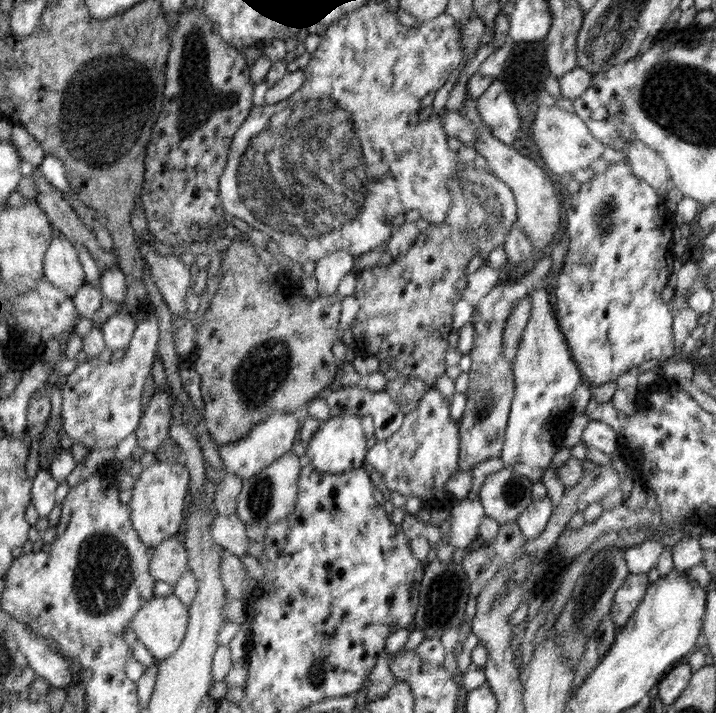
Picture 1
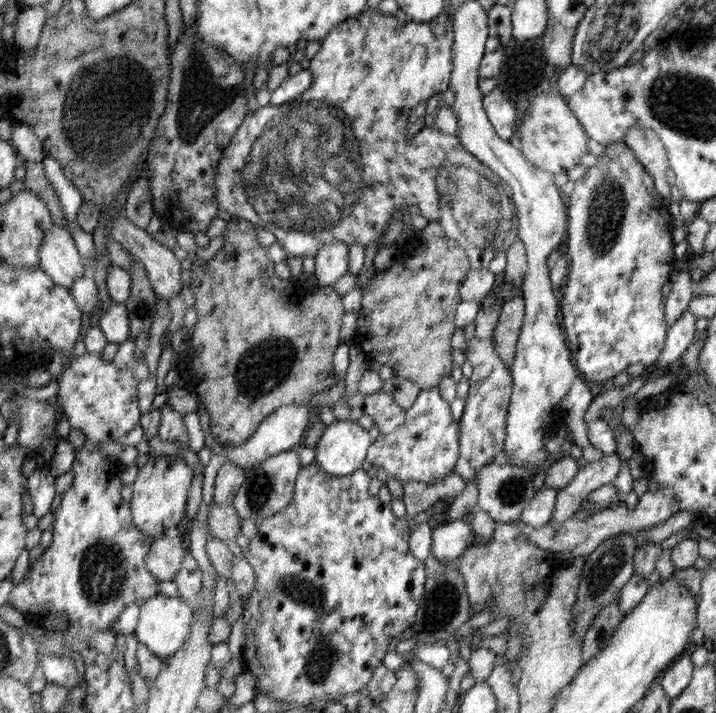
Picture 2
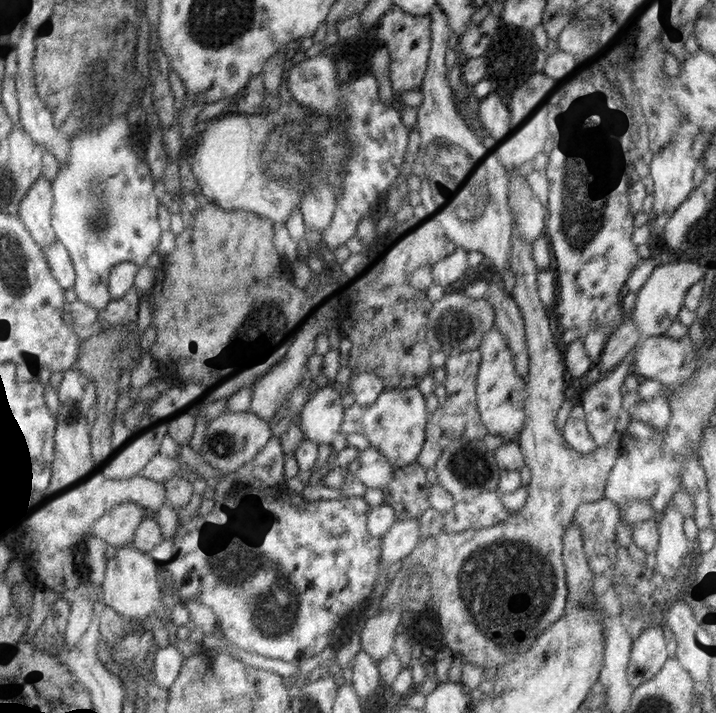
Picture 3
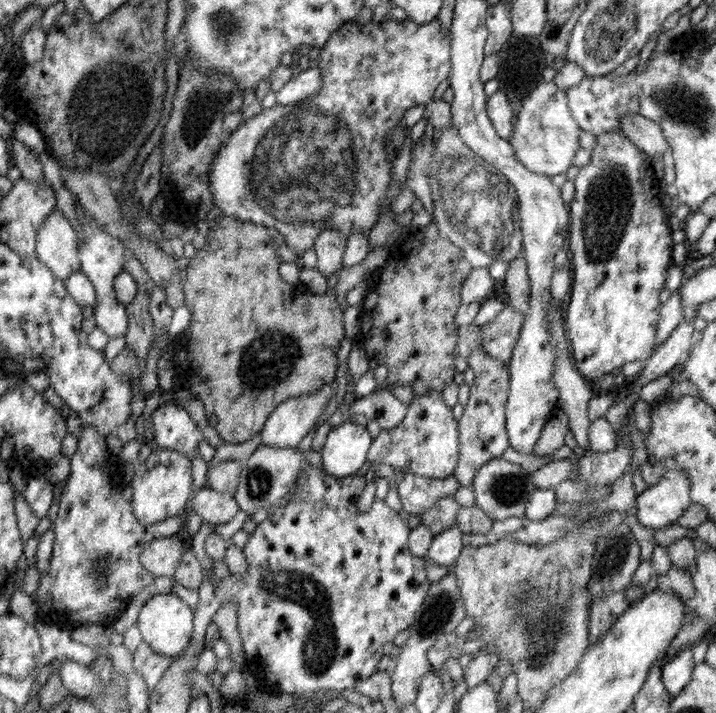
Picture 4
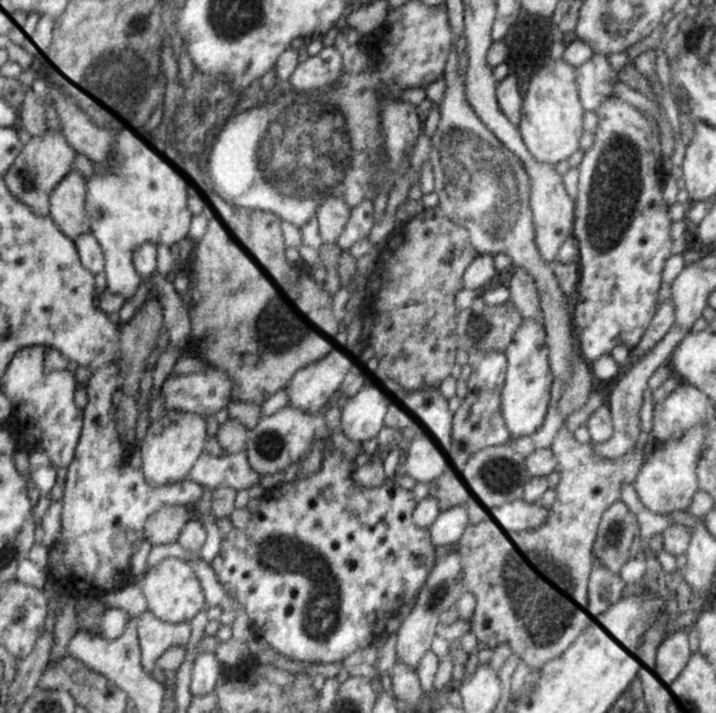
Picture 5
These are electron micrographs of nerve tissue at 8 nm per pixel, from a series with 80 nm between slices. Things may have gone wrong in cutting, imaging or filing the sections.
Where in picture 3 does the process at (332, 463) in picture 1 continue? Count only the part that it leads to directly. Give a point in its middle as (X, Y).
(322, 419)

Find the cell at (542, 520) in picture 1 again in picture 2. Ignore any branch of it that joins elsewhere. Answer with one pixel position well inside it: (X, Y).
(538, 514)

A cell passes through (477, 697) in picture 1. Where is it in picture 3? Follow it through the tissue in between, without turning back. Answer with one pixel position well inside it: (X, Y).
(445, 706)

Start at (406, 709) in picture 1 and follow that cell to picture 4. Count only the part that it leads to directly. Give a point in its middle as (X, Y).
(443, 610)

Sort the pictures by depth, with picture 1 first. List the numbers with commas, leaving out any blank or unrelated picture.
1, 2, 4, 5, 3

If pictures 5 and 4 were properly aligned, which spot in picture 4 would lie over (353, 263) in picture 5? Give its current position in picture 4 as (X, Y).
(353, 278)

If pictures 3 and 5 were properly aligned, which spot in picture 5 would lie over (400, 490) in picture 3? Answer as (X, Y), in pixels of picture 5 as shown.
(443, 479)

